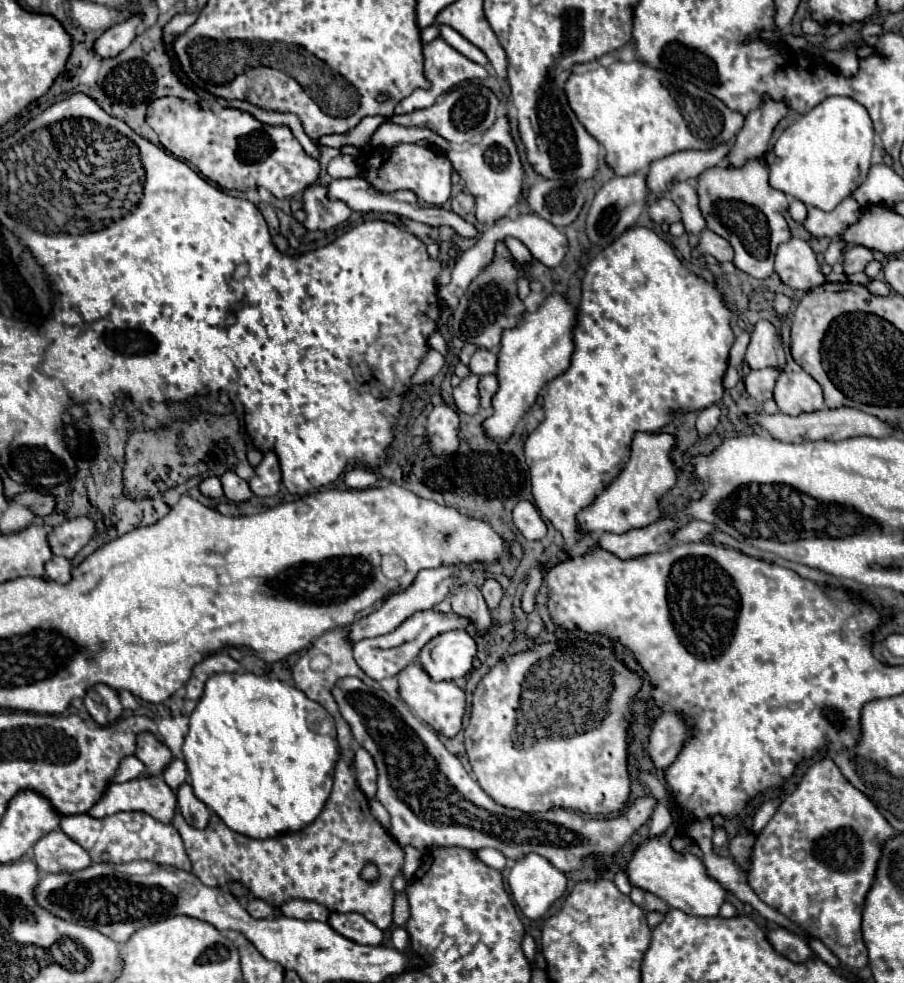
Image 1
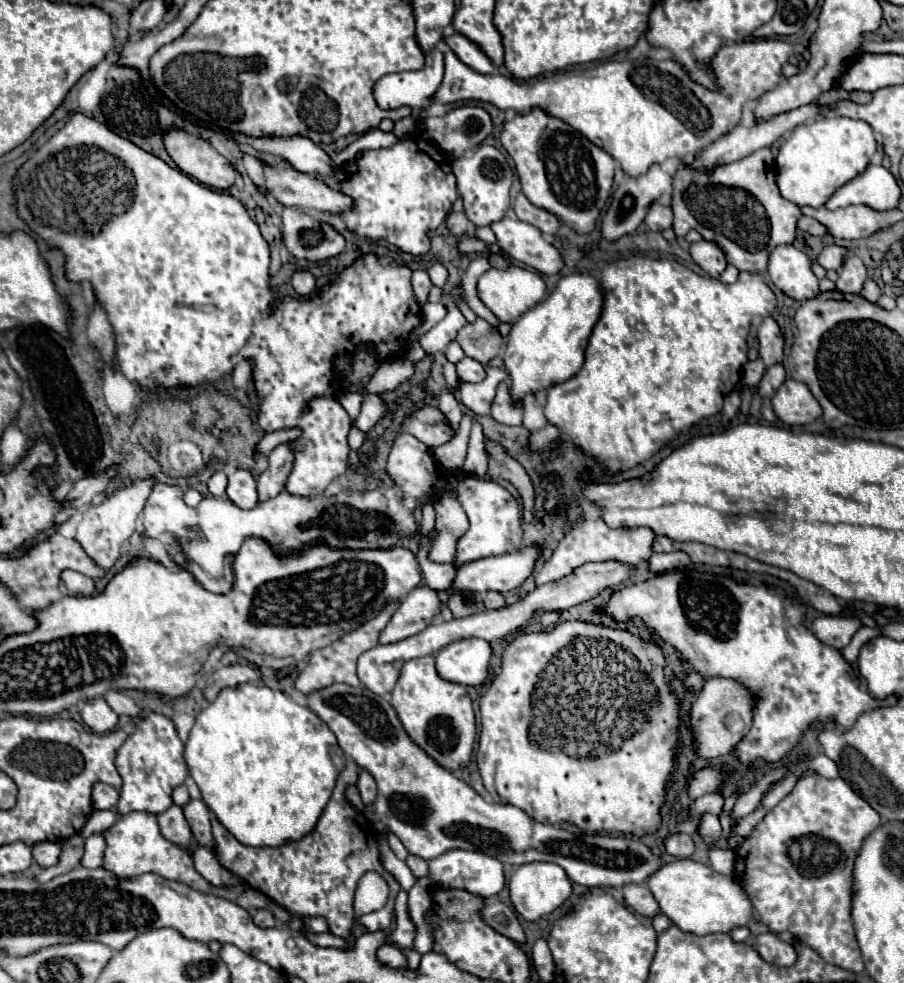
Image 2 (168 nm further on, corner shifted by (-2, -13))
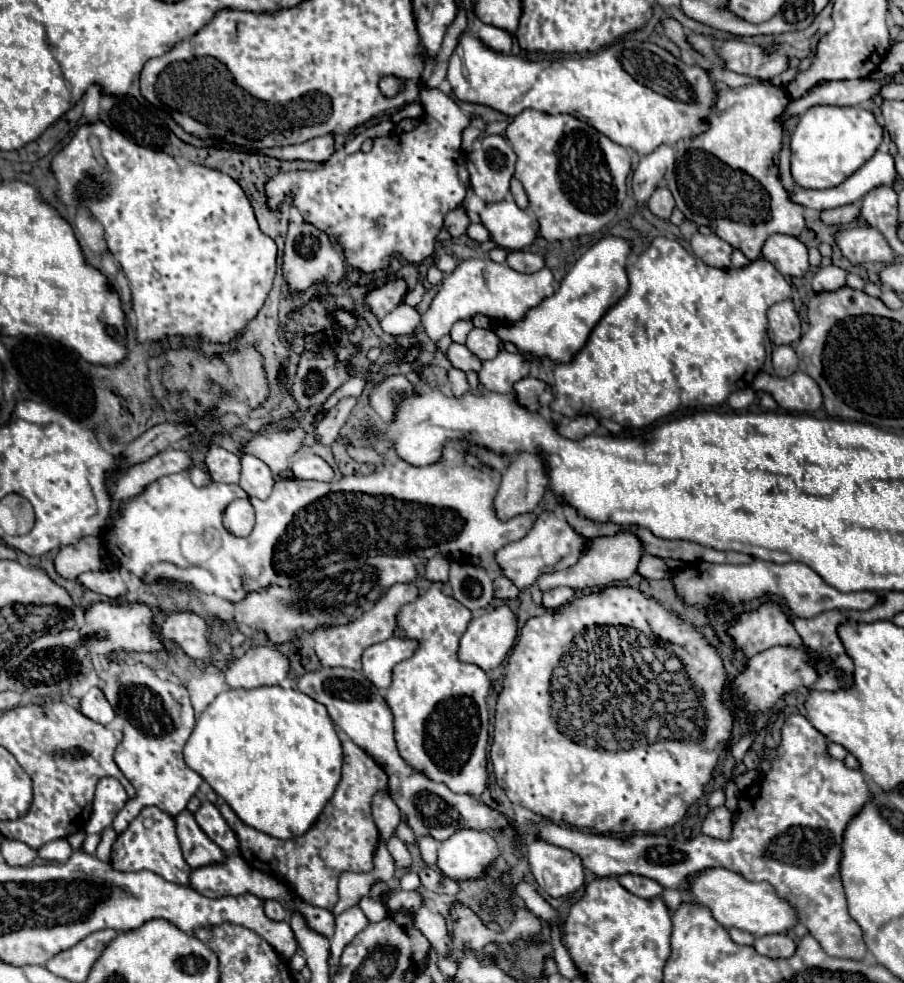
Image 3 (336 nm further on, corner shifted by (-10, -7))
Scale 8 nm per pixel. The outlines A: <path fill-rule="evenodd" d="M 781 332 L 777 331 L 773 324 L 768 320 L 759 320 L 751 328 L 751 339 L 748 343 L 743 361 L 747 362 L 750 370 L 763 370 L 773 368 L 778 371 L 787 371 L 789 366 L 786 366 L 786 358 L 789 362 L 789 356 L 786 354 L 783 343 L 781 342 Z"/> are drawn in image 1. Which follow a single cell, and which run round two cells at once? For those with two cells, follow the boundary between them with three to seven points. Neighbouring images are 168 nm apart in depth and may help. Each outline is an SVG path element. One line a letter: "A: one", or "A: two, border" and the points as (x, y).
A: one

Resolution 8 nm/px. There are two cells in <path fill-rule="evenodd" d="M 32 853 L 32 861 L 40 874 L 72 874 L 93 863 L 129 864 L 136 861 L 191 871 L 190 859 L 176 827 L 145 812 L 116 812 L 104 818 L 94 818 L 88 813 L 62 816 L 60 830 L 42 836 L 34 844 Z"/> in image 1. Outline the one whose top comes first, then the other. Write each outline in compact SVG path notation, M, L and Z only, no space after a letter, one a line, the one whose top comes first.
M116 812L104 818L94 818L88 813L62 816L60 830L88 852L92 863L129 864L149 861L191 871L190 859L176 827L172 823L160 822L145 812Z
M62 830L42 836L34 844L32 853L32 861L40 874L72 874L93 864L88 852Z

